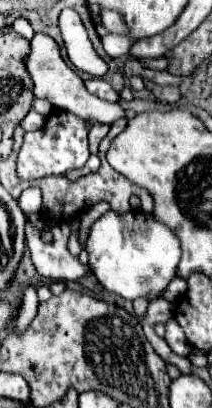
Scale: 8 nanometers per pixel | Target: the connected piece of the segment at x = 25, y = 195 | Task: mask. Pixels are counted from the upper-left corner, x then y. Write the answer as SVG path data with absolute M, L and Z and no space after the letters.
M29 187L21 193L19 197L19 205L23 209L25 215L31 215L31 213L37 213L39 211L39 205L41 205L41 191L37 187Z

